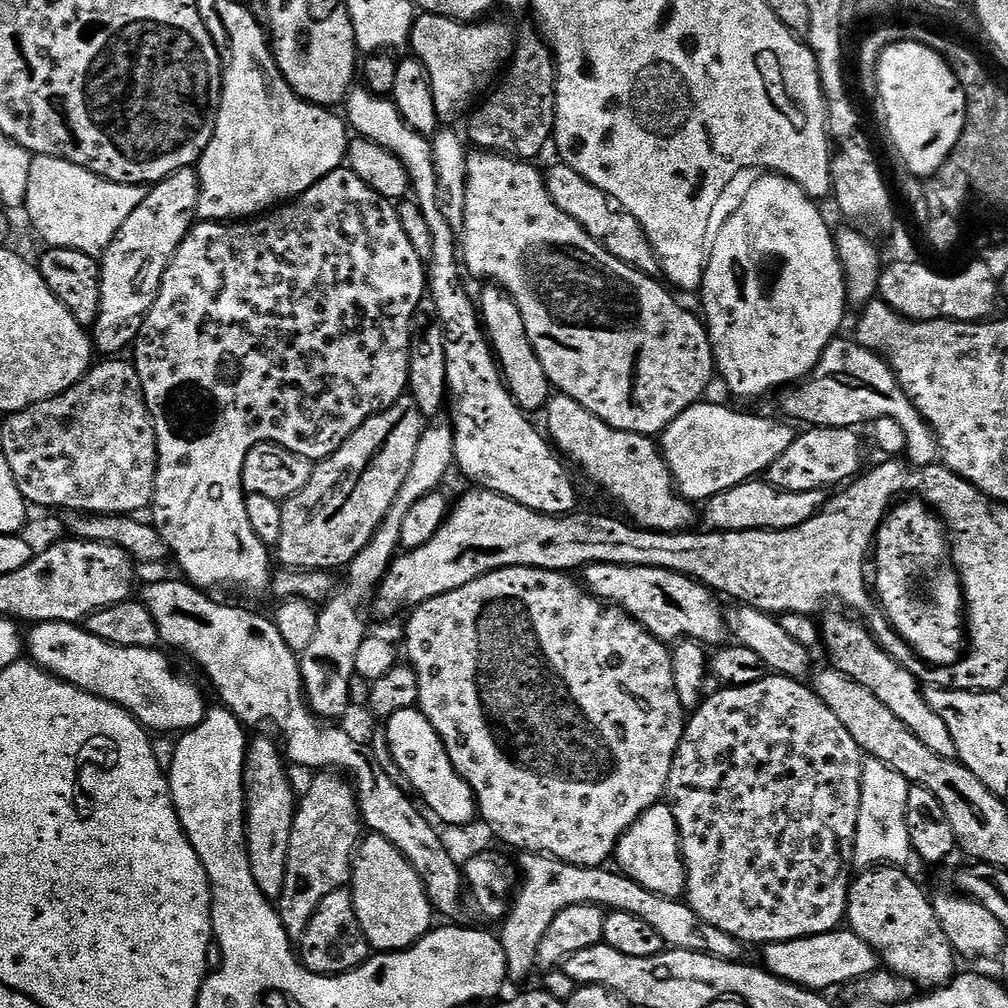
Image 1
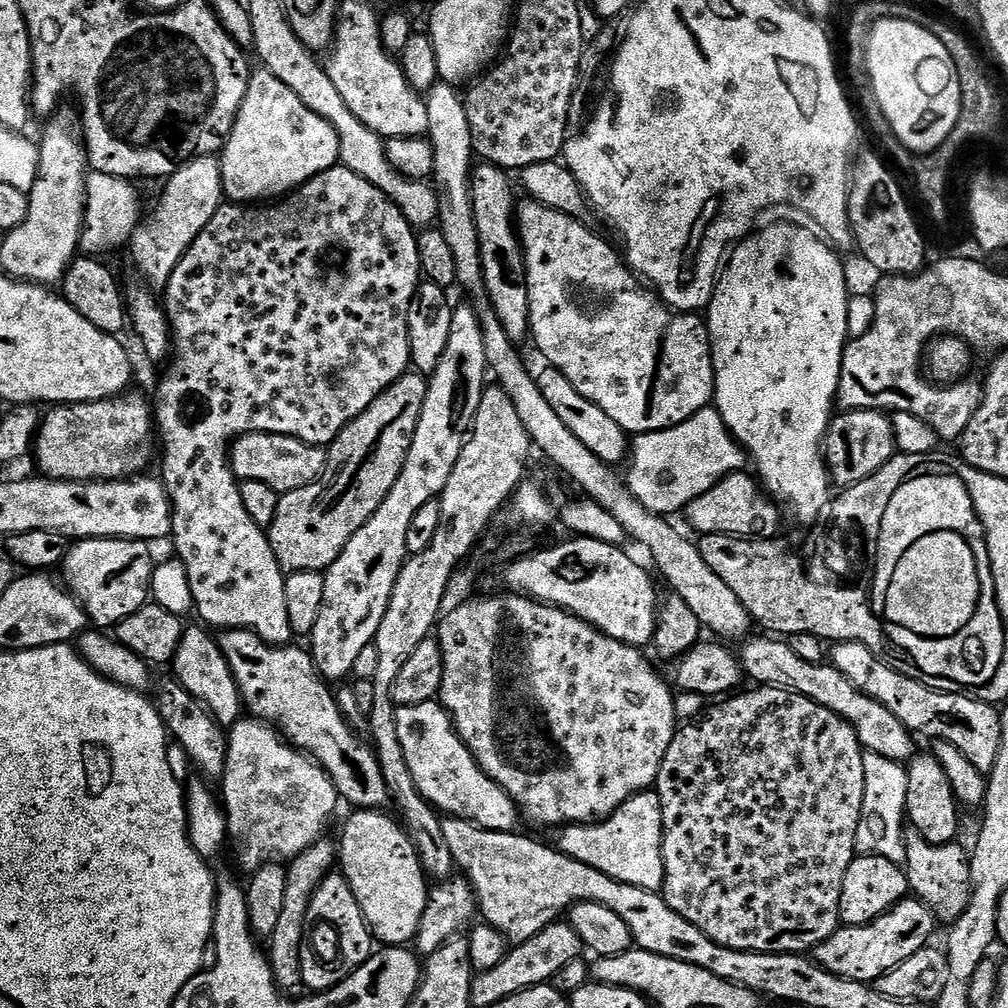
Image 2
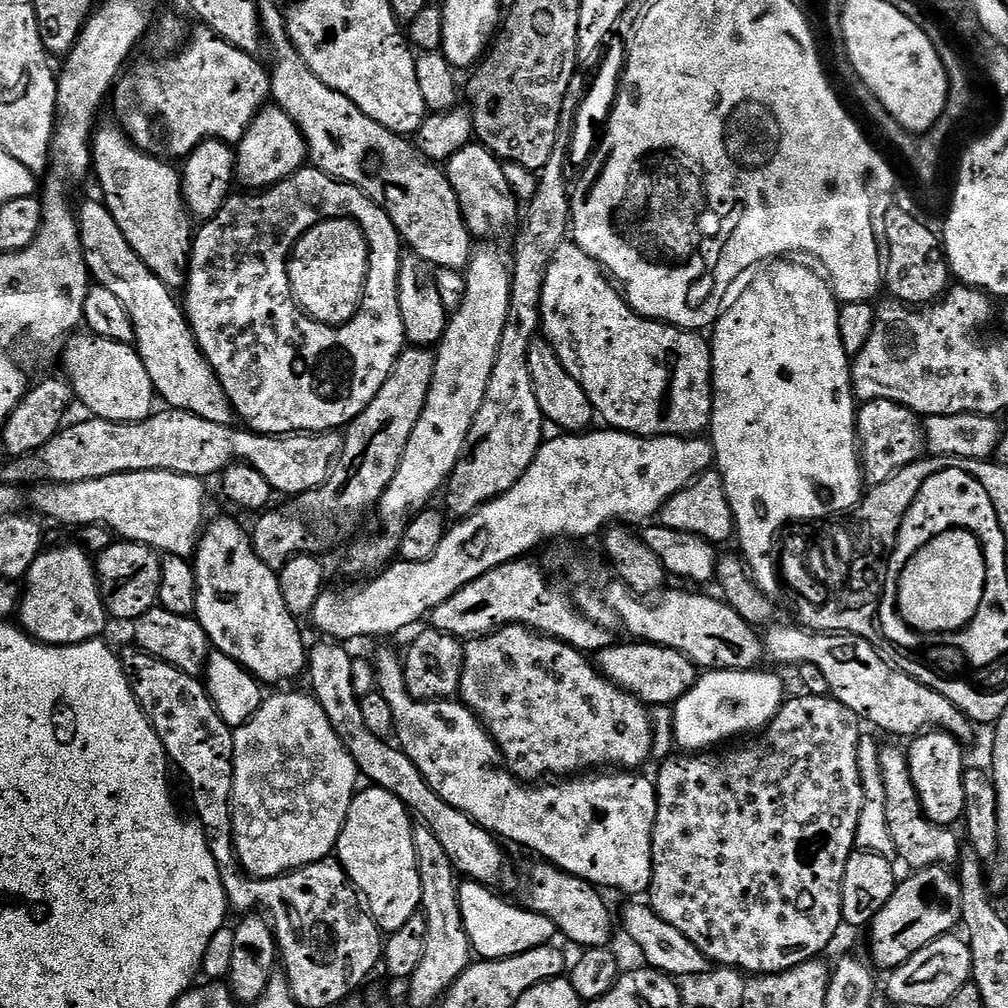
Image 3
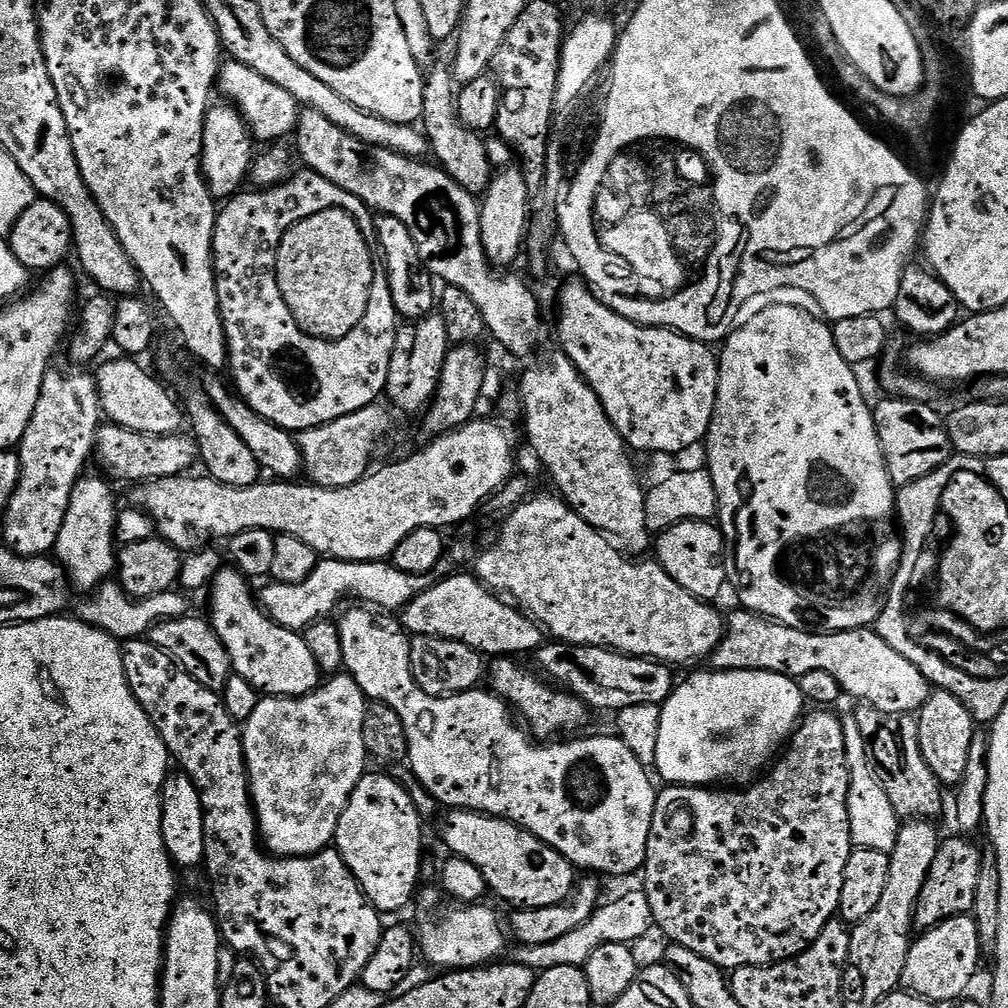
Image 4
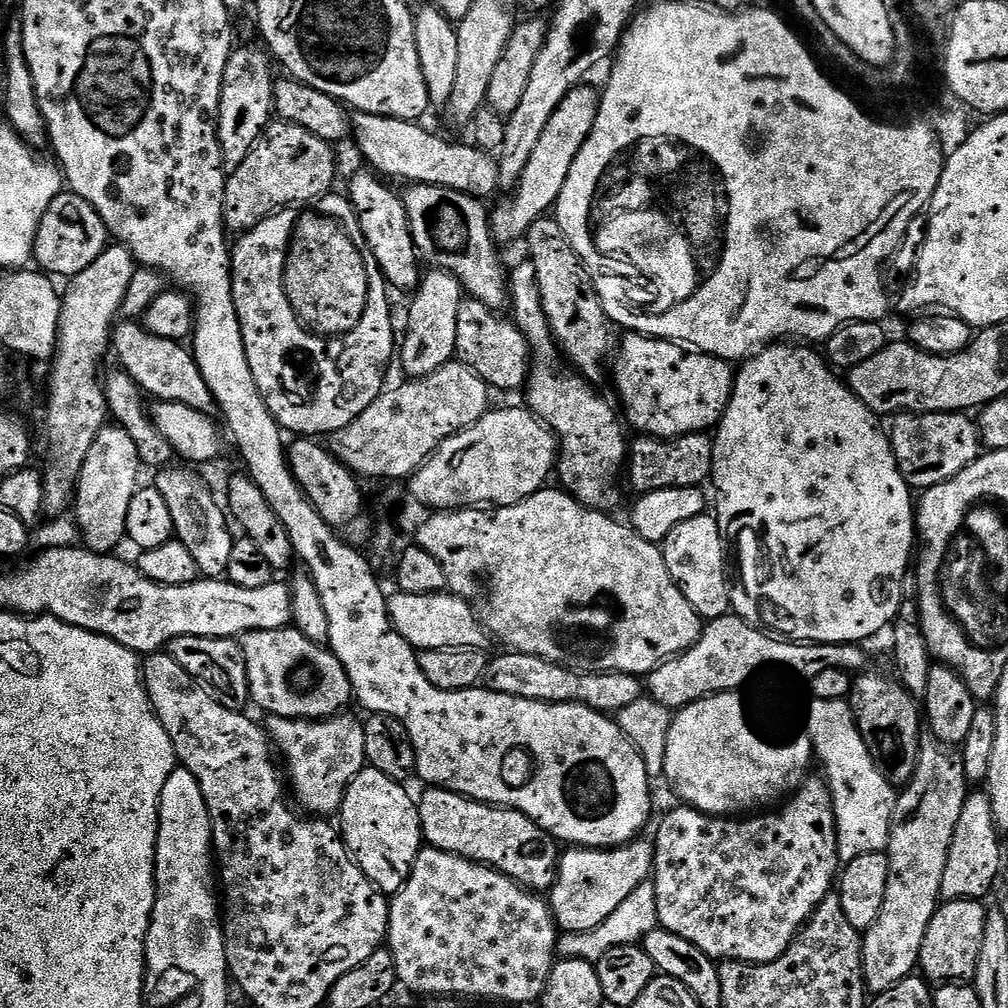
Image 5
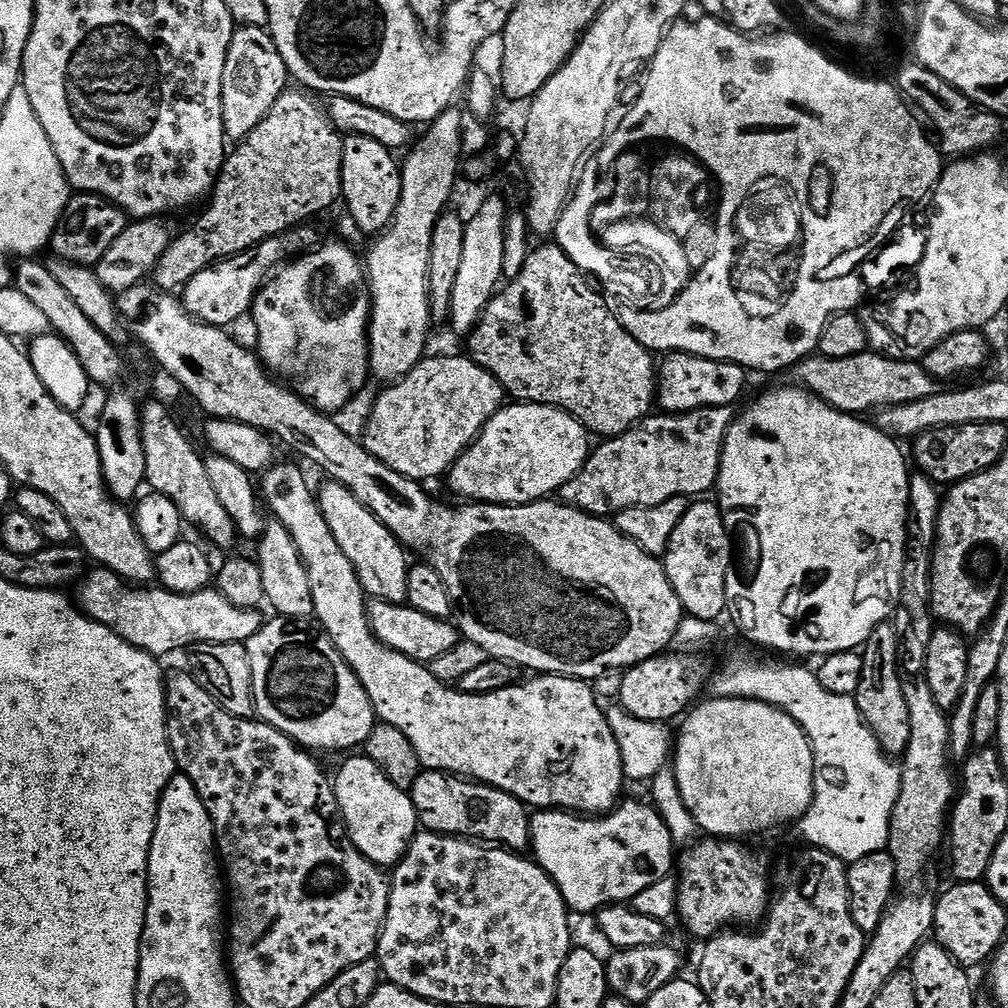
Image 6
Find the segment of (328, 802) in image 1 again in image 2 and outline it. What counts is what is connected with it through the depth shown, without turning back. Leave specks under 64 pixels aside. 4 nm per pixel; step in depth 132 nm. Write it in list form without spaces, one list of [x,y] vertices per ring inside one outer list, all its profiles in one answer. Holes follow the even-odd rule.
[[[321,838],[311,844],[305,852],[298,854],[296,859],[287,865],[286,898],[282,905],[274,934],[267,941],[266,955],[268,965],[272,968],[272,977],[276,987],[289,998],[300,998],[305,995],[306,985],[302,974],[302,942],[304,941],[304,927],[308,921],[310,902],[318,890],[318,886],[337,867],[338,848],[328,838]]]

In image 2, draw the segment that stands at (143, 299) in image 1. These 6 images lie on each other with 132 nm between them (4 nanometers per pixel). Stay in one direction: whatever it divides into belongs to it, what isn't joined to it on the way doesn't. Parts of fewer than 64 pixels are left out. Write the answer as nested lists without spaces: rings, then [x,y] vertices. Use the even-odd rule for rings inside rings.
[[[199,156],[186,166],[182,166],[173,176],[167,177],[164,193],[152,212],[152,217],[145,219],[132,235],[130,249],[132,260],[140,267],[145,276],[147,287],[152,290],[167,288],[178,262],[190,250],[194,238],[214,218],[226,197],[222,186],[222,170],[216,156]]]

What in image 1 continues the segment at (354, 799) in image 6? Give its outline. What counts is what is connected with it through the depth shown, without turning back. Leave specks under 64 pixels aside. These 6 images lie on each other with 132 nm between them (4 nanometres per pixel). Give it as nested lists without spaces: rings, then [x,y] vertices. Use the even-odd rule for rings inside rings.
[[[368,834],[361,839],[352,862],[350,891],[362,934],[368,939],[369,949],[377,953],[402,952],[405,948],[411,948],[434,927],[434,909],[428,901],[424,883],[418,878],[414,866],[410,866],[410,862],[406,862],[401,852],[393,844],[386,842],[386,838]]]

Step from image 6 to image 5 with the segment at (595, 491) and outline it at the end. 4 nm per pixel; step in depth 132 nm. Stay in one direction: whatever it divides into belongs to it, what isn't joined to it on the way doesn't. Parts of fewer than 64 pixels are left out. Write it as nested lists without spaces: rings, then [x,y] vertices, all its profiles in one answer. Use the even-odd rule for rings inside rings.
[[[692,432],[688,436],[673,436],[670,440],[662,440],[654,436],[637,435],[627,449],[626,478],[632,483],[633,493],[639,494],[650,490],[662,490],[674,486],[695,488],[703,485],[712,475],[712,441],[711,435]]]

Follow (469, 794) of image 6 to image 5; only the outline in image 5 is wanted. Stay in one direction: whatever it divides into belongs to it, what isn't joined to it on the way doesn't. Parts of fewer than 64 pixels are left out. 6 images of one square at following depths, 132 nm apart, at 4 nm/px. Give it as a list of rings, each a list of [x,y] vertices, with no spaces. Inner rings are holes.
[[[429,787],[424,791],[428,792],[418,796],[418,807],[420,835],[427,847],[473,860],[475,864],[485,864],[488,868],[506,874],[530,892],[544,894],[551,889],[552,883],[556,880],[556,870],[562,863],[562,848],[534,821],[526,818],[526,814],[515,812],[513,808],[501,808],[499,804],[482,804],[478,800],[470,799],[469,796],[460,796],[445,788]]]

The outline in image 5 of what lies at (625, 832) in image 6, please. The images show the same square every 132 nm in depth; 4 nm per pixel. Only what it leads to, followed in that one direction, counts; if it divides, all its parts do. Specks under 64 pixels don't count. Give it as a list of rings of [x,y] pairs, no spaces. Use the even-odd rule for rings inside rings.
[[[637,838],[630,844],[622,844],[618,848],[577,848],[569,847],[566,852],[566,859],[556,870],[556,880],[552,883],[550,889],[550,907],[552,917],[556,920],[556,927],[561,933],[566,932],[585,932],[594,930],[622,902],[626,900],[638,887],[645,883],[652,875],[652,850],[653,845],[644,841],[644,838]]]

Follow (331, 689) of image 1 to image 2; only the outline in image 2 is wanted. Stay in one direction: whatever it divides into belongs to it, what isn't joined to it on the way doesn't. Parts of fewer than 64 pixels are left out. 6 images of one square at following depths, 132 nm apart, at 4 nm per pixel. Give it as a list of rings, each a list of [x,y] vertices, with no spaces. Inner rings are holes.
[[[457,307],[450,322],[450,342],[446,342],[446,350],[442,350],[442,362],[428,377],[426,402],[422,402],[422,414],[418,418],[418,426],[414,430],[414,438],[410,442],[410,450],[406,454],[406,462],[398,474],[398,482],[386,494],[382,506],[368,521],[346,542],[342,554],[324,573],[324,589],[322,590],[322,611],[318,613],[318,622],[314,622],[314,630],[310,637],[310,655],[316,663],[316,671],[325,681],[349,679],[354,670],[354,661],[358,659],[366,646],[374,643],[378,634],[378,626],[382,626],[382,618],[386,618],[386,606],[390,606],[390,598],[394,594],[394,582],[398,582],[398,574],[404,568],[404,561],[409,559],[406,546],[406,534],[414,514],[426,506],[426,502],[437,499],[446,486],[447,479],[454,470],[455,463],[462,454],[469,428],[473,424],[479,403],[482,402],[486,389],[484,376],[488,372],[486,362],[486,342],[482,338],[480,318],[475,307]]]

